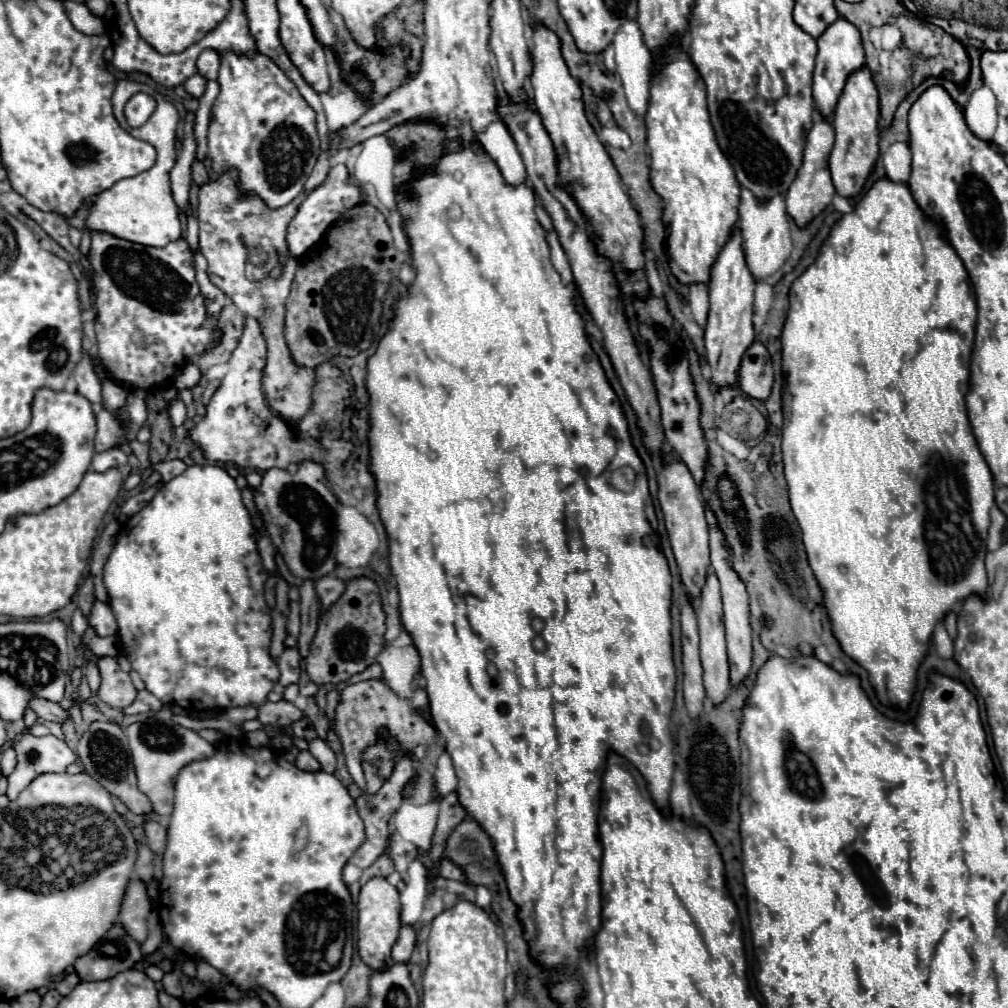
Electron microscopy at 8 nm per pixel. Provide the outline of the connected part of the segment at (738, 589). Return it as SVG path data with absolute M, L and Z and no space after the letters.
M706 510L706 520L710 526L710 560L712 568L720 580L722 586L722 602L724 602L724 626L726 626L726 642L728 642L728 662L730 662L730 684L738 686L742 684L752 668L752 632L748 622L748 594L742 584L742 580L736 576L728 562L728 550L724 546L724 536L716 528L716 518L710 510Z

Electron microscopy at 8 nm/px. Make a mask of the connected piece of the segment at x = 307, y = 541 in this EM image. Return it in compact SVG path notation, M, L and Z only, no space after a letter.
M304 460L296 474L272 468L264 472L262 486L254 494L256 508L264 514L274 546L284 554L290 572L302 580L318 580L336 568L334 560L334 512L340 502L324 484L324 468Z

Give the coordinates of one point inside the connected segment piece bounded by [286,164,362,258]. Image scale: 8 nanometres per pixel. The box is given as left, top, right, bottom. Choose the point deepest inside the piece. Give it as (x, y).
(337, 194)

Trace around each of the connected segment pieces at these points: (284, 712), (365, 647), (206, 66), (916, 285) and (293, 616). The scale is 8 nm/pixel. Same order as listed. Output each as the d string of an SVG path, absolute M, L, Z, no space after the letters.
M280 700L280 702L266 702L258 708L258 720L272 728L290 728L294 722L298 722L304 714L300 708L296 708L292 702Z
M360 576L352 578L346 584L344 594L328 608L322 612L320 622L318 622L318 632L312 640L310 654L306 656L306 672L312 682L316 684L338 684L350 680L354 674L364 672L368 666L376 662L376 656L384 648L384 632L386 632L386 612L382 610L382 600L380 600L380 590L378 584L372 578Z
M204 50L196 64L198 64L198 72L204 78L216 80L218 78L218 68L220 68L220 52L218 50Z
M878 180L858 202L852 214L832 228L814 264L792 284L790 310L782 330L782 366L786 372L786 388L782 392L784 428L782 456L784 476L790 492L792 512L802 530L808 564L818 580L824 596L824 608L830 616L832 632L840 648L858 666L868 672L868 682L876 690L878 700L885 705L908 710L914 690L918 666L928 654L928 644L938 622L954 610L954 606L970 592L986 592L986 538L990 528L990 510L994 506L994 486L990 468L980 454L966 412L966 392L970 390L970 356L976 334L976 294L968 272L954 252L940 238L940 228L928 220L916 206L906 184Z
M290 602L290 616L288 616L286 630L288 630L288 634L292 638L296 638L298 632L300 632L300 608L298 608L298 602Z

